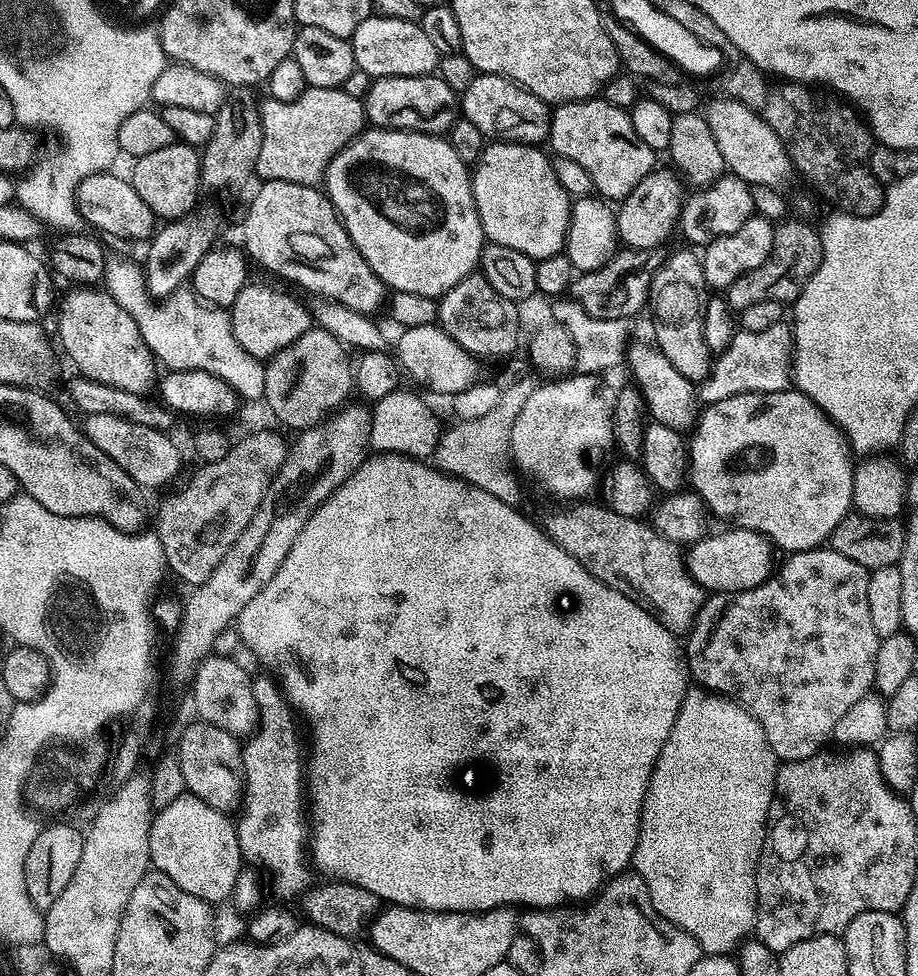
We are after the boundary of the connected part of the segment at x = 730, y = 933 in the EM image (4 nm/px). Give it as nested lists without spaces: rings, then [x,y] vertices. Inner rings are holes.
[[[699,686],[689,687],[678,710],[678,718],[674,720],[674,730],[670,730],[670,738],[666,738],[666,746],[662,746],[662,754],[658,754],[658,762],[648,783],[640,819],[640,837],[632,855],[631,867],[642,878],[642,882],[646,882],[646,890],[650,890],[650,902],[654,902],[654,910],[658,910],[662,918],[674,922],[674,926],[686,930],[686,934],[693,936],[698,942],[701,953],[709,956],[731,953],[755,929],[756,871],[760,865],[764,840],[768,837],[772,802],[776,794],[777,767],[776,755],[770,742],[766,742],[766,734],[762,734],[762,726],[758,726],[756,719],[745,708]]]

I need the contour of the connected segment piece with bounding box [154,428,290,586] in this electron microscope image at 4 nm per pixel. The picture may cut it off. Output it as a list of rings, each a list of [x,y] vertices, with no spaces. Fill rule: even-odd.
[[[264,428],[261,432],[252,432],[249,436],[242,437],[232,449],[229,447],[223,453],[218,462],[198,467],[200,469],[189,478],[188,485],[181,492],[176,492],[161,502],[160,509],[156,512],[154,536],[164,547],[164,558],[170,572],[172,570],[178,579],[185,580],[188,586],[198,586],[214,574],[218,562],[226,558],[226,550],[230,550],[234,542],[238,542],[238,534],[242,534],[242,530],[250,526],[250,518],[254,518],[258,506],[262,506],[266,490],[270,490],[290,451],[289,441],[284,441],[285,433],[280,432]]]

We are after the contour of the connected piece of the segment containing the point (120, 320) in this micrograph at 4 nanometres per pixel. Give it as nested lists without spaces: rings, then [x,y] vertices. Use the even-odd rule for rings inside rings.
[[[76,286],[68,291],[72,292],[66,293],[60,304],[60,321],[56,328],[60,331],[60,344],[65,354],[80,371],[77,373],[86,380],[147,393],[148,387],[151,384],[153,387],[157,379],[158,361],[150,346],[146,346],[138,322],[134,322],[106,290],[96,286]]]

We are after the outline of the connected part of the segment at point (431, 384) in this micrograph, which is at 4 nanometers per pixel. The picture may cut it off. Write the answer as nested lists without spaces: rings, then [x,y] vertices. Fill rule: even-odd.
[[[439,325],[416,326],[403,329],[396,346],[396,358],[403,371],[424,387],[445,398],[460,393],[475,379],[477,361],[460,346]]]

